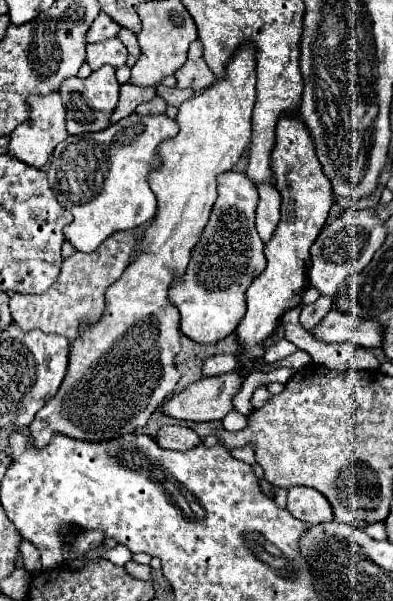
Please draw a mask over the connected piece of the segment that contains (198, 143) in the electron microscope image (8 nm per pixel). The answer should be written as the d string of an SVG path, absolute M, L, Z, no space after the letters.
M242 46L226 66L226 76L202 94L192 96L178 108L176 122L180 132L176 138L166 140L158 148L160 168L150 172L150 188L156 194L158 210L150 226L144 230L142 248L130 266L124 270L122 278L116 280L106 290L106 308L96 324L82 322L78 338L70 344L68 354L68 372L58 390L58 396L38 412L34 422L28 426L32 444L42 450L50 444L54 434L64 434L76 440L102 442L114 440L122 434L132 434L140 430L152 412L172 394L180 372L174 364L174 358L180 352L180 326L178 326L178 308L170 302L168 290L174 280L180 280L190 262L190 254L200 240L202 230L208 224L212 204L216 200L216 178L222 172L232 170L240 160L242 152L250 144L252 132L252 108L256 100L256 54L252 46Z

